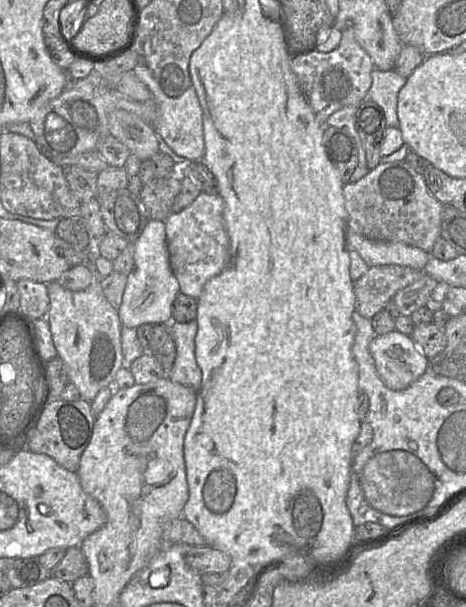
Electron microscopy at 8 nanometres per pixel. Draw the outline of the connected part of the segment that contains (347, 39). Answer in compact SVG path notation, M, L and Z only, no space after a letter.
M348 28L342 30L341 41L335 50L327 53L316 51L291 59L291 70L316 120L323 127L327 126L326 121L334 112L346 106L358 107L368 97L374 68L371 57Z

